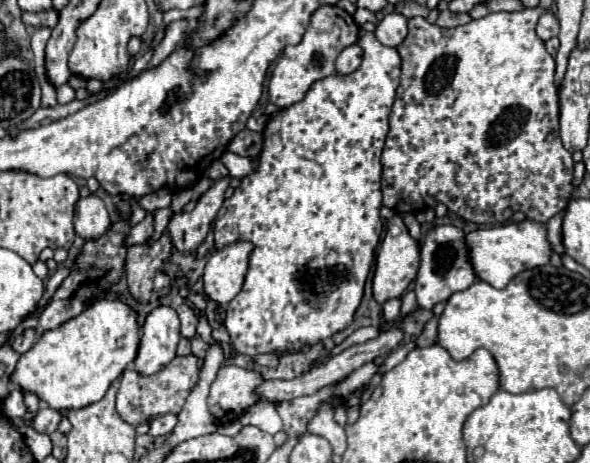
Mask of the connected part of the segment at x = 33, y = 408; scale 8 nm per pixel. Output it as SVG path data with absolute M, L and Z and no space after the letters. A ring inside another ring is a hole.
M23 392L23 396L25 396L25 406L27 406L27 412L25 412L23 420L31 422L39 412L39 398L35 394L31 394L31 392Z

